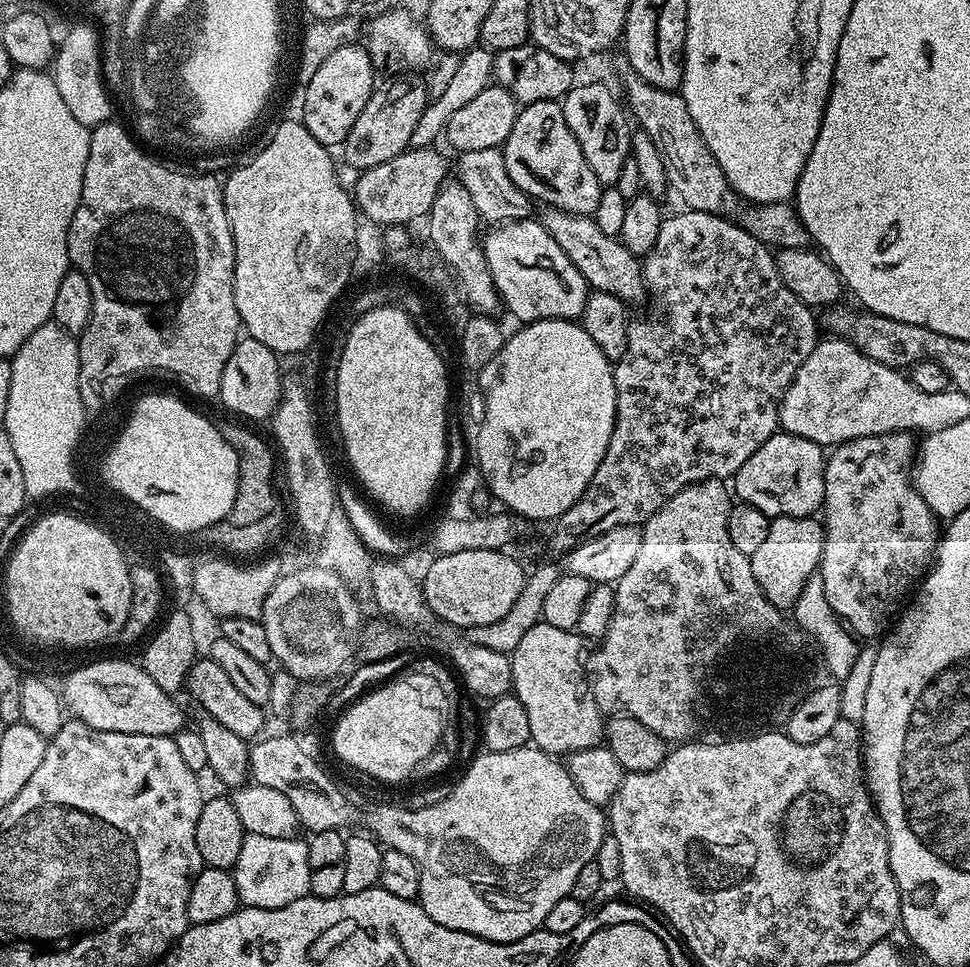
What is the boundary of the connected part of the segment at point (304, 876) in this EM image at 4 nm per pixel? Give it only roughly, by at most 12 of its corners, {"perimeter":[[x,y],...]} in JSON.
{"perimeter":[[245,835],[234,869],[246,908],[310,893],[307,839]]}

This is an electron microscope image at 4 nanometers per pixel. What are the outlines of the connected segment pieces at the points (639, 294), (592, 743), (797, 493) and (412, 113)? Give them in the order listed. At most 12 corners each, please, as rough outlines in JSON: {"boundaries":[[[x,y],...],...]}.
{"boundaries":[[[551,207],[544,229],[589,289],[628,306],[646,296],[641,261],[592,216]],[[538,623],[510,654],[531,743],[597,747],[605,717],[576,630]],[[778,430],[734,477],[769,518],[824,503],[826,452]],[[420,80],[377,87],[345,162],[363,170],[407,152],[429,101]]]}

